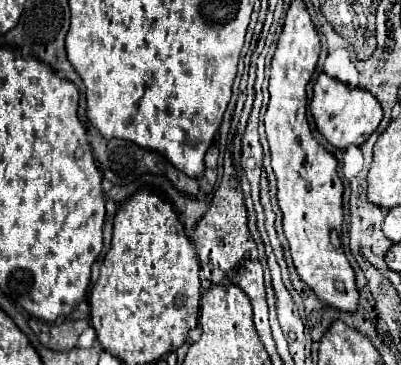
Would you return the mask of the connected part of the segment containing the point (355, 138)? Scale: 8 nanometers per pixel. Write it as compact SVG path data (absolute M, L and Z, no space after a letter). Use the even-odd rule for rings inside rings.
M320 73L320 77L316 79L310 111L318 131L338 149L346 149L350 145L360 147L382 121L382 107L374 95L370 95L364 89L344 85L338 79L328 77L326 73Z

